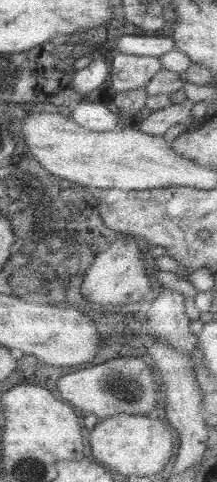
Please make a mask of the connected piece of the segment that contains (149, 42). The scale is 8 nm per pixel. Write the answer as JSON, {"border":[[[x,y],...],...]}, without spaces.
{"border":[[[122,35],[115,42],[117,52],[131,56],[158,58],[173,48],[172,37],[169,36]]]}

